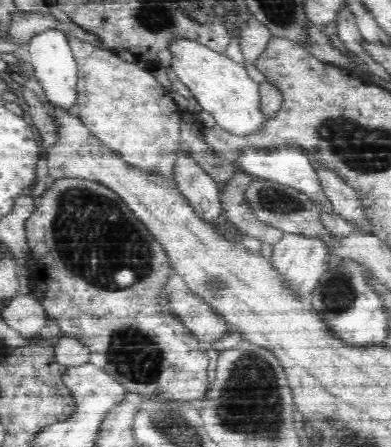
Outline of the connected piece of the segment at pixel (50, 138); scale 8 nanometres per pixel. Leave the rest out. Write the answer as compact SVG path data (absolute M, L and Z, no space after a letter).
M23 85L20 86L20 89L24 100L26 100L25 105L28 106L25 115L29 117L32 124L36 126L36 129L42 134L44 150L47 151L56 143L58 124L54 122L54 118L52 118L52 114L50 114L49 105L42 103L36 94L28 87L24 87Z

